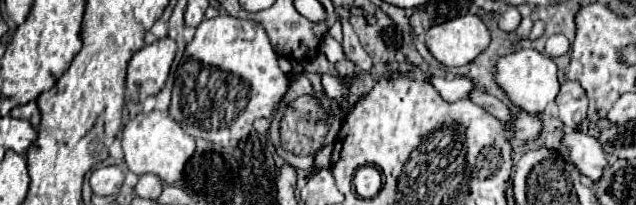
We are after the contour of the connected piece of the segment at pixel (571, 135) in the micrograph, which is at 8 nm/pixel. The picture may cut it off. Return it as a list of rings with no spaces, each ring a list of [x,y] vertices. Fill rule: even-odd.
[[[567,130],[563,144],[567,146],[569,160],[585,174],[589,180],[597,182],[603,178],[605,170],[609,168],[607,154],[601,148],[601,142],[593,136],[587,136],[583,132]]]

